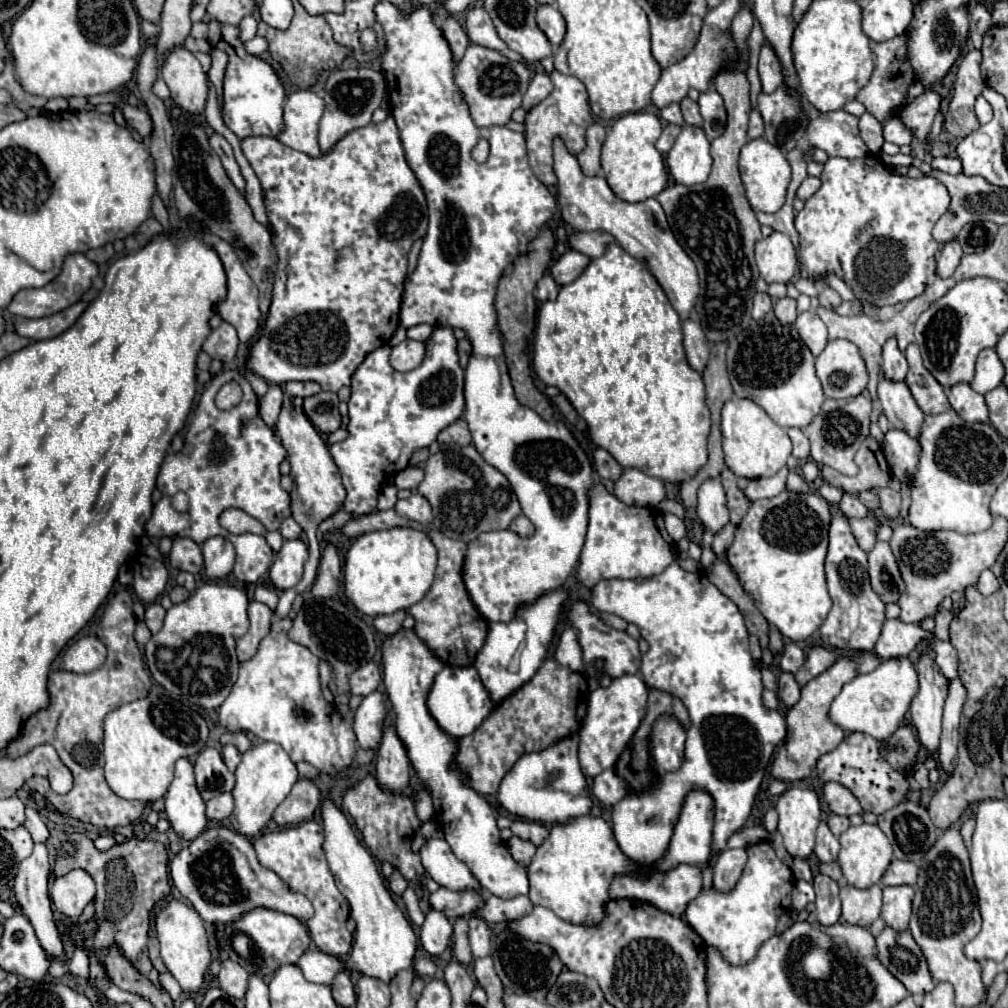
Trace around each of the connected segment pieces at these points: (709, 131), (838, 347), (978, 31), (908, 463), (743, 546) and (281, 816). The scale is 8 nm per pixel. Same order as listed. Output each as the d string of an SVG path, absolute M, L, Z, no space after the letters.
M714 88L706 90L706 94L700 94L698 106L700 106L700 114L704 118L702 128L706 132L706 138L712 142L714 138L718 138L724 132L724 126L726 126L726 110L724 110L722 96Z
M830 340L816 358L816 374L828 398L852 398L862 394L868 374L858 348L848 340Z
M978 2L970 14L970 40L974 48L982 46L982 36L990 26L992 26L990 8L984 2Z
M890 428L884 436L882 452L886 456L886 462L892 470L892 474L898 476L900 482L908 482L916 470L918 456L920 456L918 438L912 438L904 430Z
M784 490L782 494L778 494L778 496L770 498L770 500L756 500L756 502L750 506L748 514L744 516L744 520L742 520L742 522L738 524L738 528L736 528L736 538L734 538L732 546L730 546L728 552L726 552L732 570L736 572L742 588L754 598L758 610L764 614L764 618L766 618L772 626L776 626L776 628L780 630L780 634L782 634L784 638L788 638L788 640L792 640L792 642L806 640L808 636L812 636L812 634L820 628L820 624L826 620L826 616L828 616L828 612L830 612L830 606L832 606L832 600L830 600L828 590L826 590L826 578L824 578L824 558L826 558L826 548L828 548L828 524L830 524L830 508L828 508L828 502L826 502L824 498L820 498L820 496L814 494L814 492L808 492L806 496L802 496L802 494L790 494L790 492Z
M300 778L294 784L288 798L276 808L274 822L278 822L280 826L286 826L286 824L308 820L320 808L320 804L322 804L322 796L316 782L308 778Z

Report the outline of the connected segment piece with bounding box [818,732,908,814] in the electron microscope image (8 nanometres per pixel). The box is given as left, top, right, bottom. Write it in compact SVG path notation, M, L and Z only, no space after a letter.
M860 732L848 734L838 748L818 760L818 776L822 782L834 780L846 786L858 798L860 806L874 814L884 814L886 810L898 806L908 792L906 776L888 766L888 762L880 754L880 742Z

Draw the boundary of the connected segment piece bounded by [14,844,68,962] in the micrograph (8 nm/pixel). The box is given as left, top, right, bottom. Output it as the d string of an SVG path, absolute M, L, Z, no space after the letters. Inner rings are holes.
M36 844L32 854L26 860L22 860L20 866L18 866L18 874L14 878L14 894L16 894L16 900L22 908L22 912L32 922L32 926L36 930L36 936L38 936L42 948L46 950L46 954L50 954L56 962L66 962L68 956L66 956L64 942L62 942L60 930L58 930L54 914L52 914L50 898L48 898L48 874L50 874L50 858L48 858L46 844Z

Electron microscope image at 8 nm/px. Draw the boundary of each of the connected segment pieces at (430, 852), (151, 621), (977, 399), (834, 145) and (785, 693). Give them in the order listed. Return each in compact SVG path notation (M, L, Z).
M430 838L420 850L420 856L424 868L440 886L448 890L466 890L466 886L478 886L478 890L482 890L480 882L474 878L474 874L470 874L470 868L452 854L444 840Z
M154 602L146 608L146 626L150 628L152 634L158 634L158 630L162 628L164 616L166 616L166 610L158 602Z
M956 384L948 390L950 406L966 422L988 422L988 408L984 396L974 392L968 384Z
M836 110L818 114L808 124L808 140L814 148L822 148L828 156L862 158L868 156L868 148L860 138L858 116Z
M782 672L780 678L778 678L778 698L790 708L798 702L800 698L800 686L794 678L794 674L790 672Z

